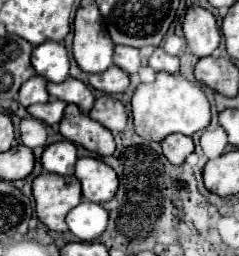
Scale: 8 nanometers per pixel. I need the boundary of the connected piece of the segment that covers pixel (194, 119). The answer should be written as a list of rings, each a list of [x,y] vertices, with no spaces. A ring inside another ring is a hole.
[[[158,72],[152,84],[140,84],[132,96],[132,120],[134,130],[144,140],[164,140],[166,136],[180,132],[192,136],[198,130],[204,130],[210,124],[210,104],[204,90],[198,84],[188,82],[180,74]]]

